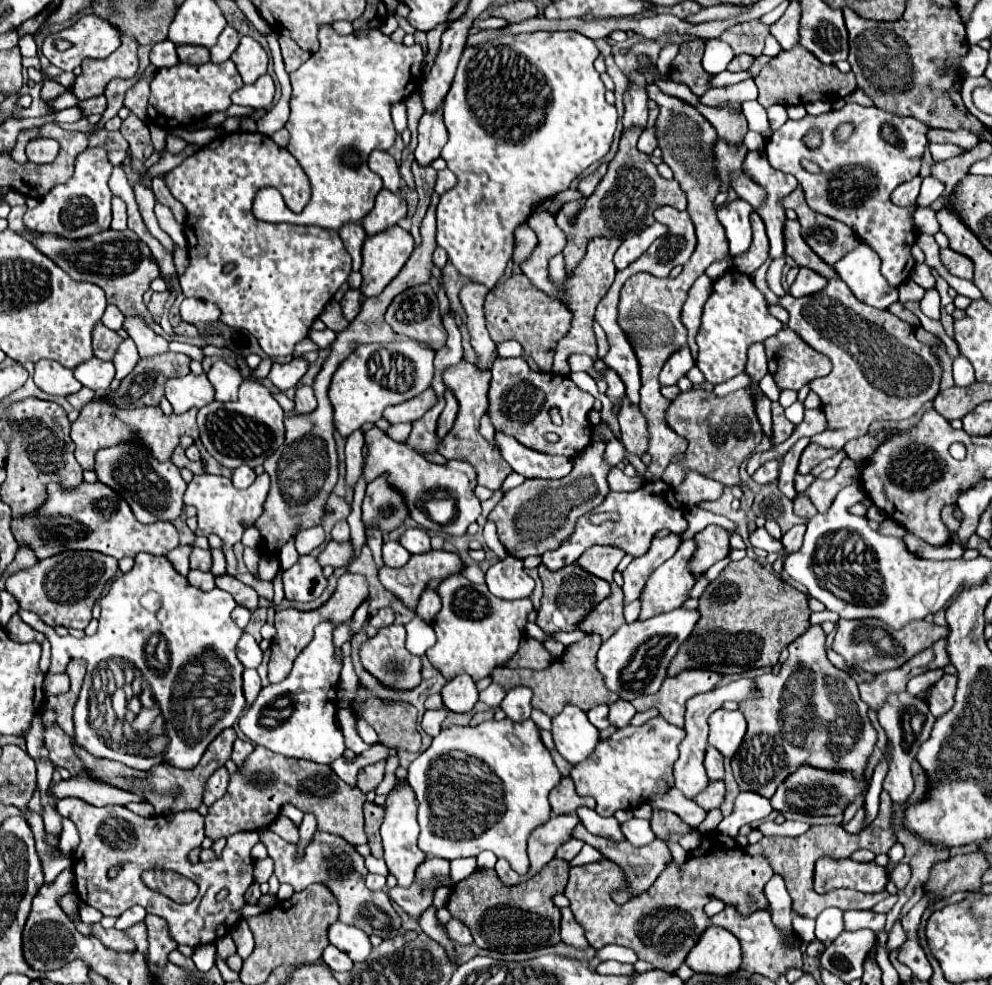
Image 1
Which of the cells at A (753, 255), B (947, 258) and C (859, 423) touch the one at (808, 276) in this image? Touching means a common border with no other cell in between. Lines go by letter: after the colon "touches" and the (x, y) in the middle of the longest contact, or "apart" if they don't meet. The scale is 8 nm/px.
A: apart
B: apart
C: touches (810, 294)

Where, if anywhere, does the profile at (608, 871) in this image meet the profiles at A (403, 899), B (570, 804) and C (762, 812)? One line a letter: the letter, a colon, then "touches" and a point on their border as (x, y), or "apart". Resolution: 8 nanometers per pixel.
A: apart
B: apart
C: touches (724, 835)

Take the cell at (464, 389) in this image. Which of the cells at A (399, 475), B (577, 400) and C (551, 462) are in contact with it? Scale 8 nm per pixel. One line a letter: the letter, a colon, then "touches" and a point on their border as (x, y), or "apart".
A: touches (469, 464)
B: touches (486, 391)
C: touches (506, 462)

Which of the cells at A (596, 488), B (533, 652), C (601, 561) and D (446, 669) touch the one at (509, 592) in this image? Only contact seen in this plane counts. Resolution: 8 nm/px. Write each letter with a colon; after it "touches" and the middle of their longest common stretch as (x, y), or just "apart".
A: touches (515, 556)
B: apart
C: apart
D: touches (502, 598)

